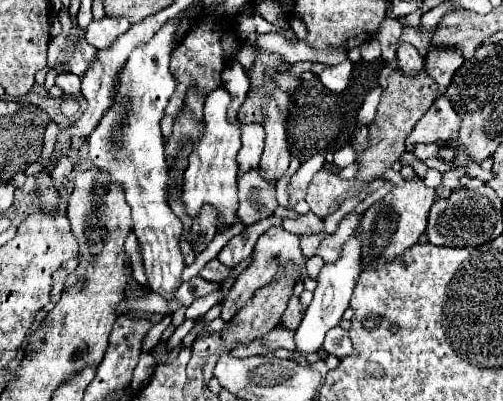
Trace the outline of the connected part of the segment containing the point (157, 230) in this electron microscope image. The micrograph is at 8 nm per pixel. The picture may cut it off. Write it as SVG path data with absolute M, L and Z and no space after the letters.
M174 18L172 22L168 22L168 26L162 26L158 30L158 34L152 38L152 42L136 48L130 54L126 66L120 72L120 82L118 82L118 90L116 90L116 96L114 96L114 104L102 116L100 124L96 126L96 130L88 138L92 164L102 168L102 170L108 170L114 180L124 184L126 200L132 208L134 234L136 234L140 250L142 250L142 262L144 262L144 270L146 270L146 284L152 292L160 294L166 300L174 298L176 288L182 284L180 274L186 266L184 256L180 252L182 222L172 212L172 208L168 206L168 162L166 162L166 154L164 154L164 138L160 134L160 118L164 116L164 108L168 106L168 100L176 90L176 78L172 78L168 62L170 62L172 40L174 40L174 32L176 32L178 24L180 24L180 18Z

